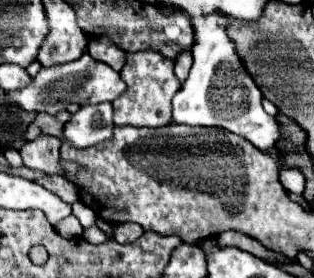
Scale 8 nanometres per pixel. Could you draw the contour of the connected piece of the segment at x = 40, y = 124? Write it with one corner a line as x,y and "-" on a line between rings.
60,111
58,115
48,115
48,113
38,113
34,123
28,127
26,131
26,141
36,139
38,135
54,135
54,137
62,137
64,125
68,123
70,113
68,111

